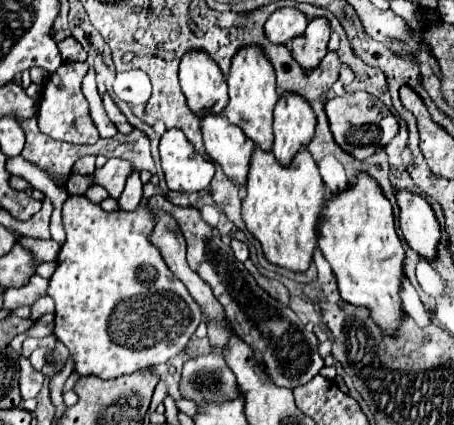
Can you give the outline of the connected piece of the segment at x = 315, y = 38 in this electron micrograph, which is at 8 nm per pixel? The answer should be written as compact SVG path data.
M315 18L309 22L303 36L291 40L289 48L293 52L293 58L303 68L303 72L311 72L317 68L317 64L327 54L327 42L329 42L331 28L325 18Z

